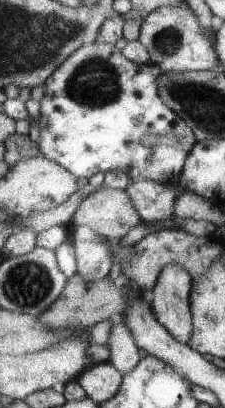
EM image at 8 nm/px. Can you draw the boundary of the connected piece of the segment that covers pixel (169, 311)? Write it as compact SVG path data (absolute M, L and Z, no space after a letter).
M176 262L170 263L163 268L151 292L151 307L157 314L157 319L177 341L187 345L194 332L191 309L193 281L194 278L186 267Z

